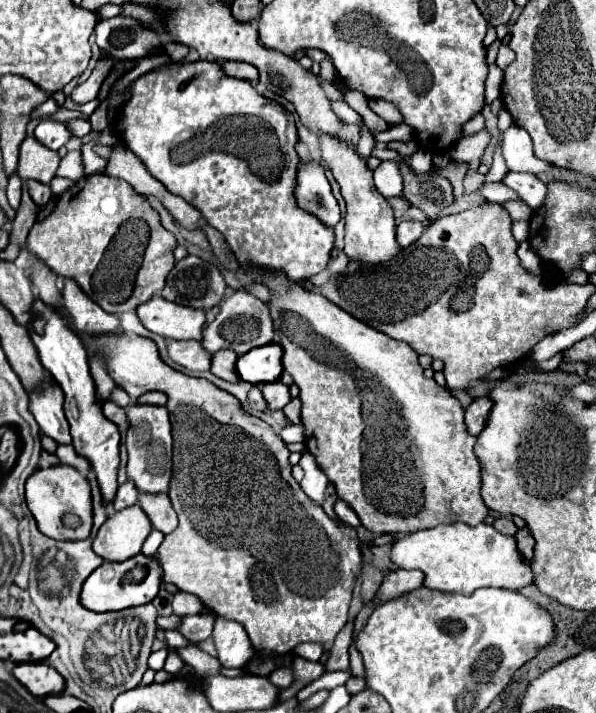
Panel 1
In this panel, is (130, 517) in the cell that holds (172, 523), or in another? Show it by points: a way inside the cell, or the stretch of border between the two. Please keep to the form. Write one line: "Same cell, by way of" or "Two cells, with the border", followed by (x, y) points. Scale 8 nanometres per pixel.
Two cells, with the border (137, 504), (139, 504), (139, 506), (144, 510), (145, 516), (148, 516), (148, 519), (152, 524), (153, 530)

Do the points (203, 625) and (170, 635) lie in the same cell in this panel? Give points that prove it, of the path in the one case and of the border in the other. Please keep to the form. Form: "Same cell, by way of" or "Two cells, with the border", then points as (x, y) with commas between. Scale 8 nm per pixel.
Two cells, with the border (175, 629), (176, 631), (182, 633), (182, 635), (186, 637), (186, 641), (188, 641), (188, 643), (191, 644)

